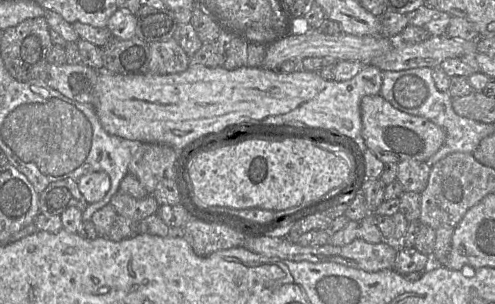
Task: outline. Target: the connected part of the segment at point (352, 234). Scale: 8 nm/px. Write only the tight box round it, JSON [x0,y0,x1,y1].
[328,214,383,246]

